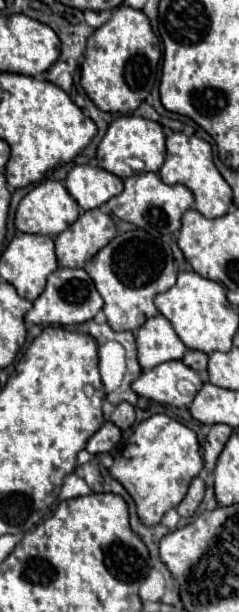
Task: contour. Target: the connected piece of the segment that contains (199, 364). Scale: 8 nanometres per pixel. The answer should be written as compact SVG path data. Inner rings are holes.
M187 351L185 357L183 357L183 363L187 363L187 367L191 367L199 373L207 371L207 361L209 361L209 357L201 351Z

